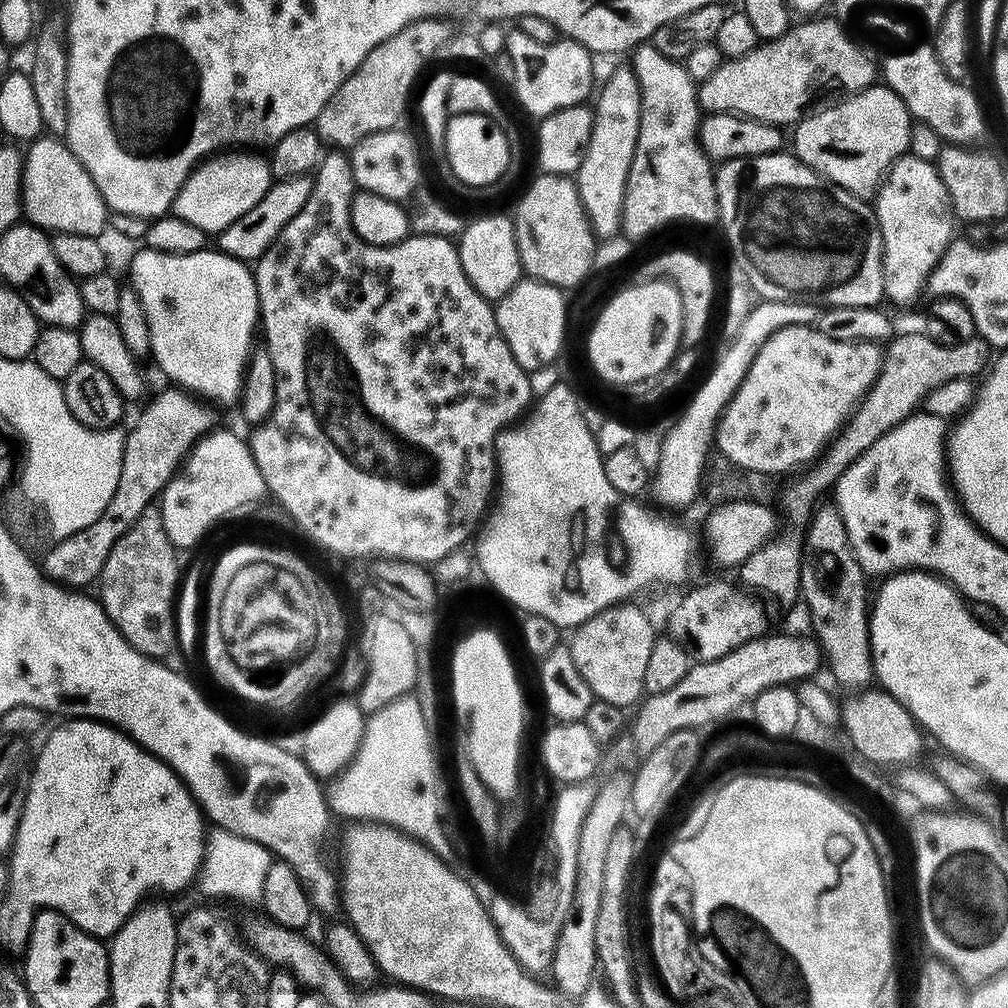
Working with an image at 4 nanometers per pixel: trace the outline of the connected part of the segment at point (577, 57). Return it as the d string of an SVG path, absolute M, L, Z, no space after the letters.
M519 30L511 33L507 47L514 62L516 100L535 118L543 118L563 108L585 103L592 92L593 53L577 40L557 38L552 44L541 47Z

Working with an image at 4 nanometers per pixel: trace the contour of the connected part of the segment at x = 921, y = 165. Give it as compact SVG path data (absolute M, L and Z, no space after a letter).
M911 154L893 164L874 197L884 243L884 294L896 304L912 304L928 287L930 274L954 239L954 213L937 165Z

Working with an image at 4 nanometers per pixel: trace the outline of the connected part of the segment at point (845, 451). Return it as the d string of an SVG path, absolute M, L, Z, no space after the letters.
M910 332L897 335L889 341L885 349L884 364L874 386L852 415L848 423L825 449L817 462L793 480L784 490L780 502L789 520L803 527L811 519L820 495L827 489L833 489L838 478L856 461L861 454L882 437L901 424L908 416L913 415L922 405L929 393L948 380L974 378L981 375L989 365L992 350L983 339L977 336L969 342L958 343L957 346L942 346L927 336L927 333Z

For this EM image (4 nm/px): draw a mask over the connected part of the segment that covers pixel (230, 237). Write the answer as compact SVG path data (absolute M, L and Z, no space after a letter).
M308 174L277 179L268 187L266 194L262 194L262 198L258 202L258 206L254 206L254 210L242 214L242 218L238 218L238 222L234 222L229 228L225 228L223 232L219 233L219 251L233 256L235 260L245 262L259 260L263 252L278 238L278 234L282 234L282 230L288 225L290 218L294 218L294 214L298 214L298 210L302 210L302 206L306 206L306 198L310 198L312 182L313 177Z

